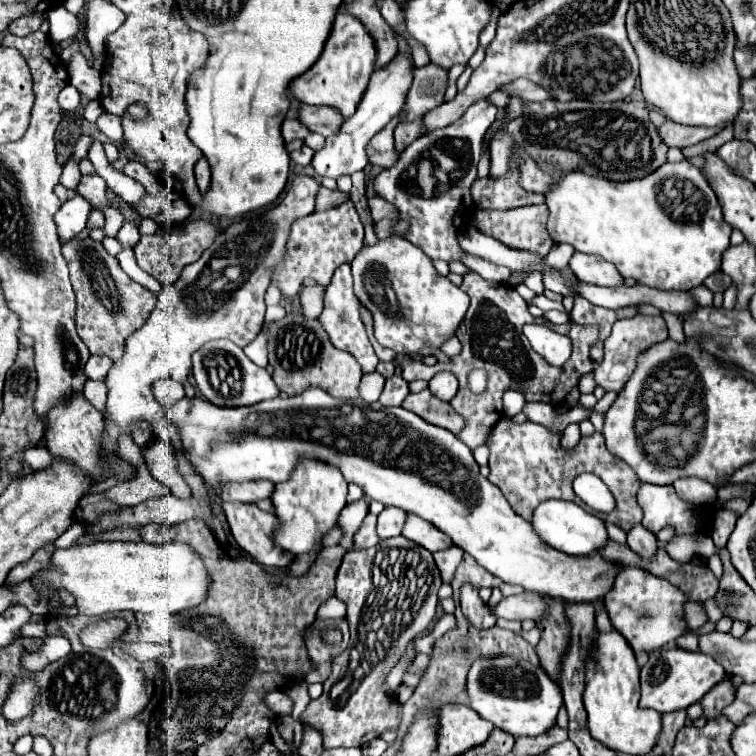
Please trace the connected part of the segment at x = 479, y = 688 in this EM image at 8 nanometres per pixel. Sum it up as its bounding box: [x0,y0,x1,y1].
[468,658,564,738]

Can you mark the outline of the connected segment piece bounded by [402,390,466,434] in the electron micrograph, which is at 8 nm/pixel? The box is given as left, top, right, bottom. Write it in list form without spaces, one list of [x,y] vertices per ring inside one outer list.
[[[422,390],[418,394],[408,394],[402,402],[402,408],[418,414],[428,424],[436,424],[440,428],[450,430],[452,434],[460,434],[464,430],[464,416],[452,410],[452,406],[444,400],[436,400],[430,390]]]

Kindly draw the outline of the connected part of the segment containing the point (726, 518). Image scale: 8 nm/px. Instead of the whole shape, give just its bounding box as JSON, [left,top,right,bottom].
[710,510,736,548]

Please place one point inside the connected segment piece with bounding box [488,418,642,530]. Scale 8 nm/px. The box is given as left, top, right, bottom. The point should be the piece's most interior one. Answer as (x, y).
(526, 462)

